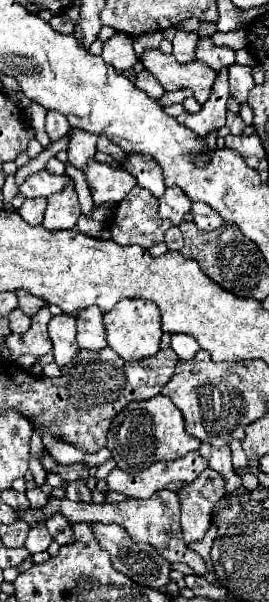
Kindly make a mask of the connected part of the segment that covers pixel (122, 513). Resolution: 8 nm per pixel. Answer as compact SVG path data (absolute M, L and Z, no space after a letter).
M161 489L157 491L151 499L143 501L143 499L127 499L123 503L75 503L75 501L69 501L69 499L49 499L47 505L43 509L25 509L25 511L19 511L19 519L21 521L27 521L29 525L35 525L35 523L41 523L41 521L47 521L49 517L53 515L63 515L67 517L69 523L105 523L105 525L121 525L129 537L133 541L145 541L149 545L153 545L169 563L187 563L195 575L203 577L207 573L207 567L205 567L205 561L193 553L183 537L181 537L181 527L179 527L179 497L175 491L167 491L167 489Z

